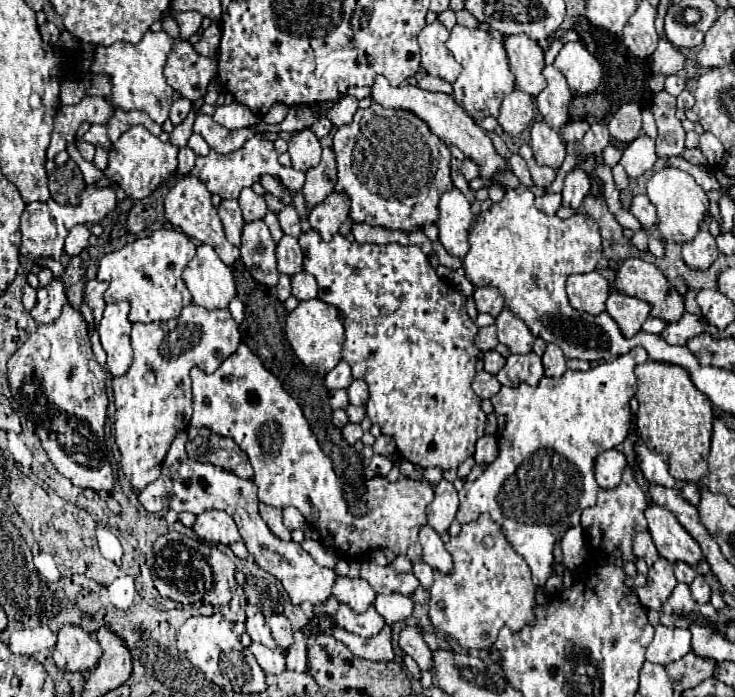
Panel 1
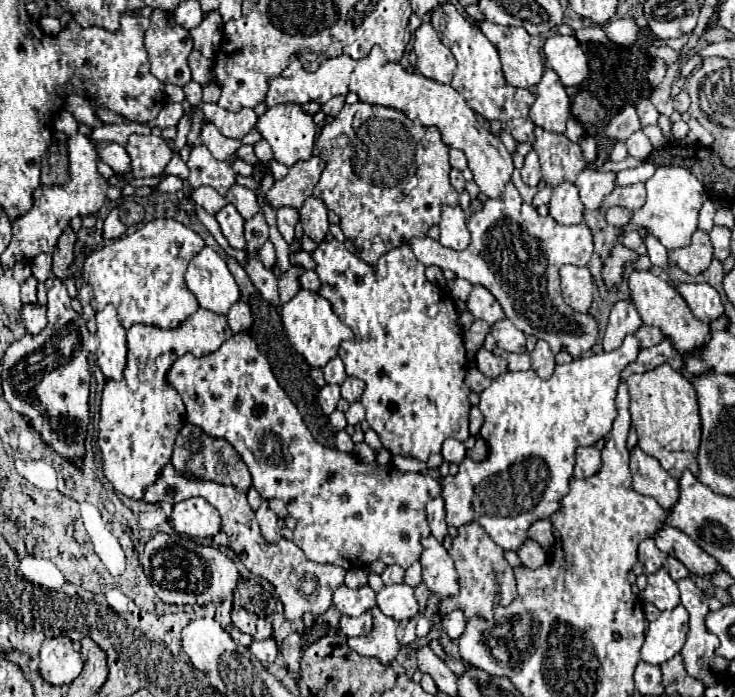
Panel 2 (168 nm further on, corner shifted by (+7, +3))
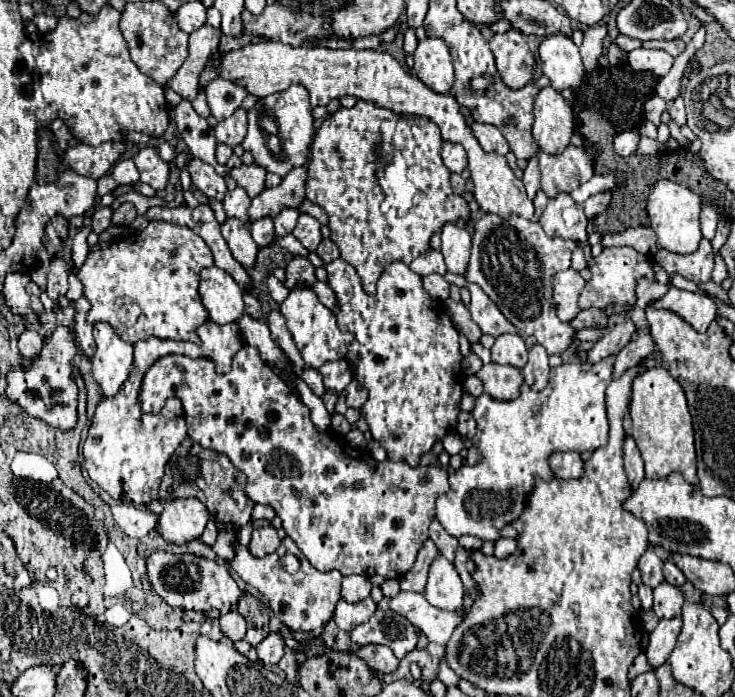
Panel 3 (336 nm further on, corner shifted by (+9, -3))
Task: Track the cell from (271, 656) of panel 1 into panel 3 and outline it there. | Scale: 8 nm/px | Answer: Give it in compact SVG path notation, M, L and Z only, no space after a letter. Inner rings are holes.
M271 632L259 646L257 646L257 654L259 654L259 660L267 666L271 664L277 664L281 658L283 658L283 640L277 632Z

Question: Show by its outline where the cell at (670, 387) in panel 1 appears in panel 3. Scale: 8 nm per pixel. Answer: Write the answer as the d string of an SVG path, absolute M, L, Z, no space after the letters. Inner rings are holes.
M649 368L633 380L631 420L633 440L637 442L637 448L643 456L647 478L667 478L671 472L681 472L689 484L697 484L693 420L683 388L667 368Z

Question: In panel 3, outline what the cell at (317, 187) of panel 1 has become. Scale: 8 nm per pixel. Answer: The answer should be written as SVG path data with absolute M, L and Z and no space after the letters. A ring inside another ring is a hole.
M293 168L279 186L263 190L257 198L251 200L249 206L249 218L275 218L285 208L299 208L305 200L305 184L307 184L307 168Z

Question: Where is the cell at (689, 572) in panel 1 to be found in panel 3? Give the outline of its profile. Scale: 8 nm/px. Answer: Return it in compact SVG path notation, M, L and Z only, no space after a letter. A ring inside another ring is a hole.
M669 558L669 560L665 562L665 566L663 566L663 574L665 574L665 582L669 582L671 586L681 588L681 586L685 584L685 576L683 576L683 572L673 564L671 558Z

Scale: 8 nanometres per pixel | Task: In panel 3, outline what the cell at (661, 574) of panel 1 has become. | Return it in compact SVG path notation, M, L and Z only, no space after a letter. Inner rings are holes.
M661 582L655 590L653 590L653 612L659 618L675 618L681 616L681 606L683 606L685 598L681 594L679 588Z

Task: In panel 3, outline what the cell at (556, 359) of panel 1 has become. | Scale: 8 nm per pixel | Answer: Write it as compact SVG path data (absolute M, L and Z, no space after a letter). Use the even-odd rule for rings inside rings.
M535 344L529 350L529 362L523 368L523 378L531 390L543 390L549 380L549 362L547 352L541 344Z

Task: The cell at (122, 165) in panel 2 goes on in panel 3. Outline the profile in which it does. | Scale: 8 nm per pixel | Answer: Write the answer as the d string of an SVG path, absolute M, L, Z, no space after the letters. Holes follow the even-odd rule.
M121 158L121 160L113 166L111 176L113 176L115 182L121 184L121 186L125 186L125 184L135 184L135 182L139 180L139 172L137 172L137 168L135 168L135 164L133 164L131 158Z

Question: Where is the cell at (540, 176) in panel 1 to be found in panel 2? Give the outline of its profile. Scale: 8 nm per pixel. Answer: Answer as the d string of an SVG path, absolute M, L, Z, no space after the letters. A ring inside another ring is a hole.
M531 150L527 156L525 156L525 164L521 168L521 176L523 176L523 182L527 186L537 186L541 182L541 166L539 166L539 160L537 160L537 152Z

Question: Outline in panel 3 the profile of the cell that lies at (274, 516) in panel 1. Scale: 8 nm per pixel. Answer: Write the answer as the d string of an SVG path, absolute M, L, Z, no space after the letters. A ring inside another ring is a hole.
M261 526L261 528L255 528L253 534L251 534L251 542L249 542L249 548L253 552L253 556L267 556L267 554L273 554L279 546L279 536L277 536L277 530L273 526Z

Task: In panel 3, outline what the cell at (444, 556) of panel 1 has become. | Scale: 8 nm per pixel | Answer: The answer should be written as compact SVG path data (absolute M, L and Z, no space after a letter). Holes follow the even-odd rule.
M437 554L429 568L429 580L425 588L427 602L439 610L455 612L461 608L463 596L465 588L455 566L443 554Z

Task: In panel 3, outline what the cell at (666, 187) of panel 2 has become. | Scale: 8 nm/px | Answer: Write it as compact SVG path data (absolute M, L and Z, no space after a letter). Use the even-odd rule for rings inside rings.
M673 180L655 182L647 200L647 214L651 230L657 234L657 244L675 254L691 254L693 250L697 250L701 240L699 210L701 210L701 198L693 190Z

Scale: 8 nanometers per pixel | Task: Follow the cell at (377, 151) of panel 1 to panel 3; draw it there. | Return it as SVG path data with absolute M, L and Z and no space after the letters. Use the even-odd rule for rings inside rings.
M359 100L353 108L339 108L317 130L313 140L311 164L307 168L307 198L327 212L331 240L341 250L341 258L355 266L367 294L375 294L377 278L387 264L395 260L411 264L419 254L429 248L431 234L439 232L445 222L469 218L467 202L461 196L455 196L449 186L451 172L441 160L441 148L443 138L435 122L417 116L399 116L365 100ZM383 120L393 120L397 124L395 136L389 144L385 144L381 136Z

